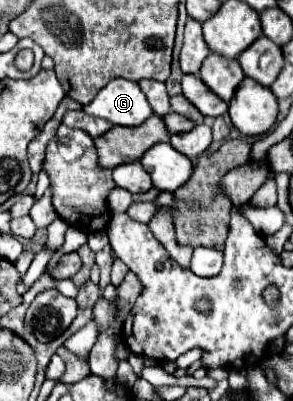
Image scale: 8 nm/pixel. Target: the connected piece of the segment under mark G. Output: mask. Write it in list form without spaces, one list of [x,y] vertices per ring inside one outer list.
[[[126,78],[108,82],[108,86],[104,86],[82,110],[118,126],[138,126],[154,114],[140,86]]]

